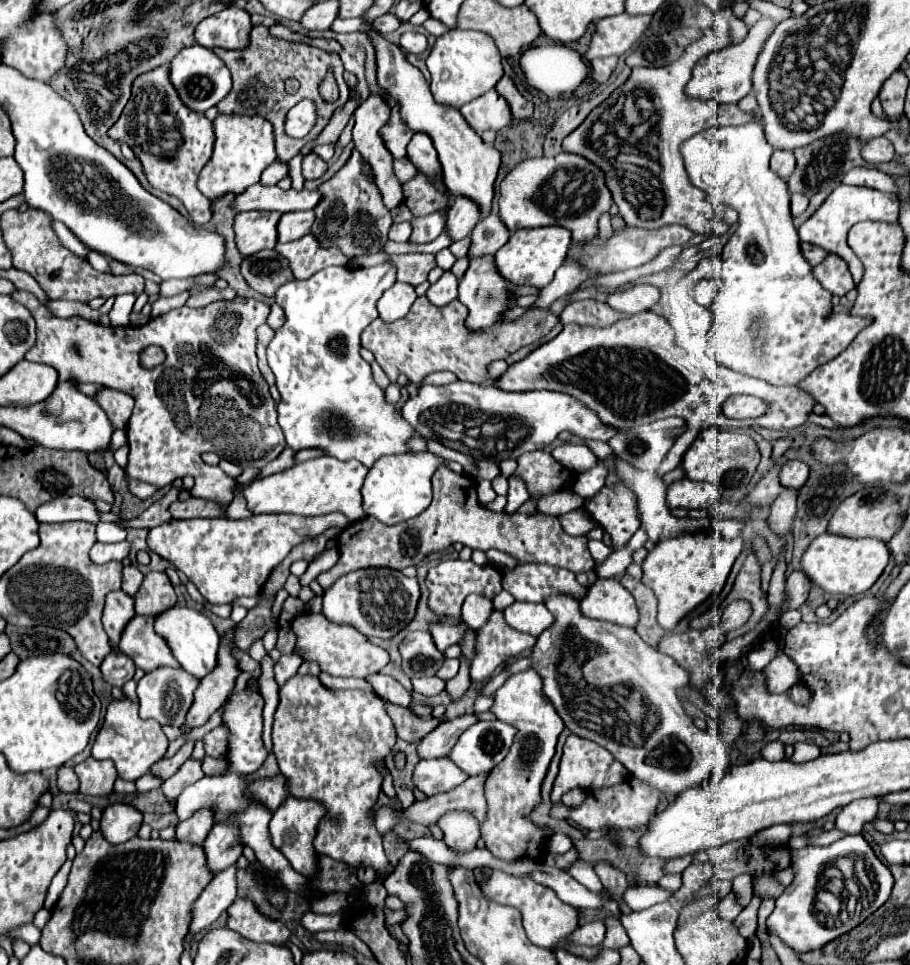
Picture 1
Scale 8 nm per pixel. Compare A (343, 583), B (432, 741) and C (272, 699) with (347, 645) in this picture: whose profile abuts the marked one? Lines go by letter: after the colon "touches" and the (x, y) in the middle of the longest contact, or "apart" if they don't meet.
A: touches (345, 623)
B: apart
C: apart

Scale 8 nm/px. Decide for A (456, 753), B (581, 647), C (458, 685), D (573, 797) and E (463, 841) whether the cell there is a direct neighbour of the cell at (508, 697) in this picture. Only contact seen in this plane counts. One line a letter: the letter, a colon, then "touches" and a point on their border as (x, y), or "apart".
A: touches (512, 741)
B: touches (547, 696)
C: apart
D: apart
E: touches (480, 830)

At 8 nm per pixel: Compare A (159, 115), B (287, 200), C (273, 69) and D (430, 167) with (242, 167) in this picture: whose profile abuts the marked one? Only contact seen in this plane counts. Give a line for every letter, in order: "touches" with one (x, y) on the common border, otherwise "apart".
A: touches (205, 164)
B: touches (247, 187)
C: touches (261, 117)
D: apart

